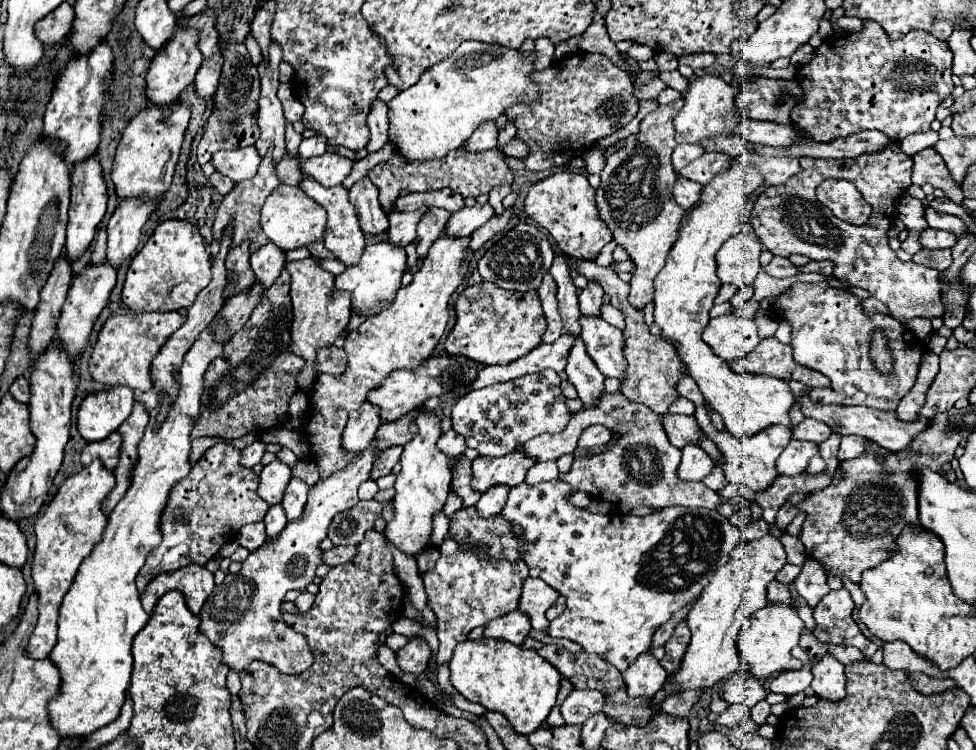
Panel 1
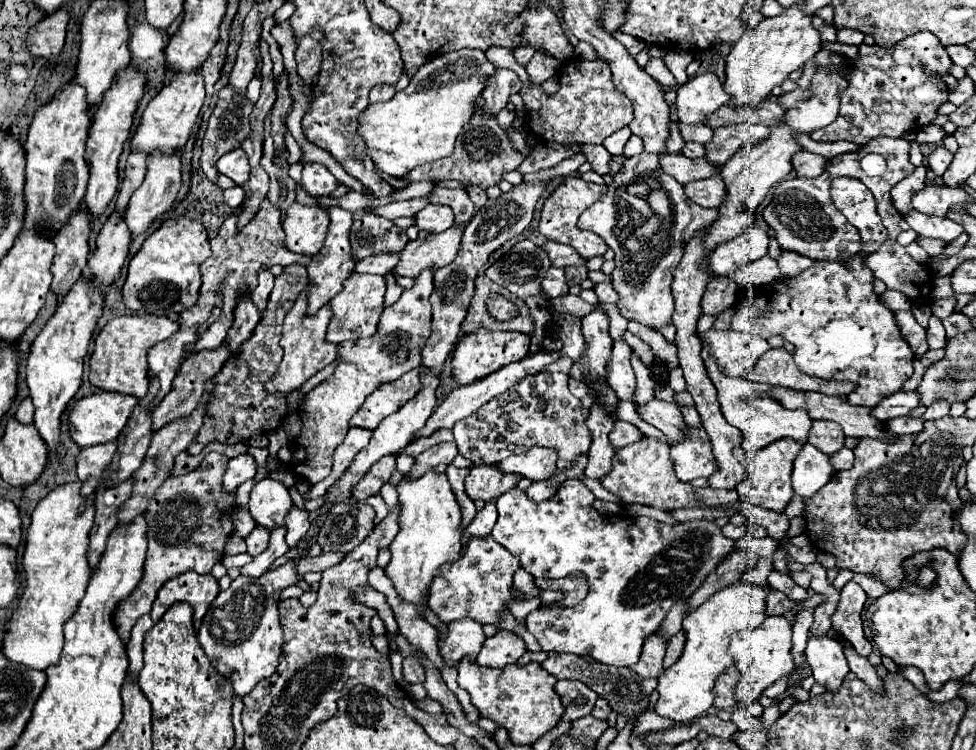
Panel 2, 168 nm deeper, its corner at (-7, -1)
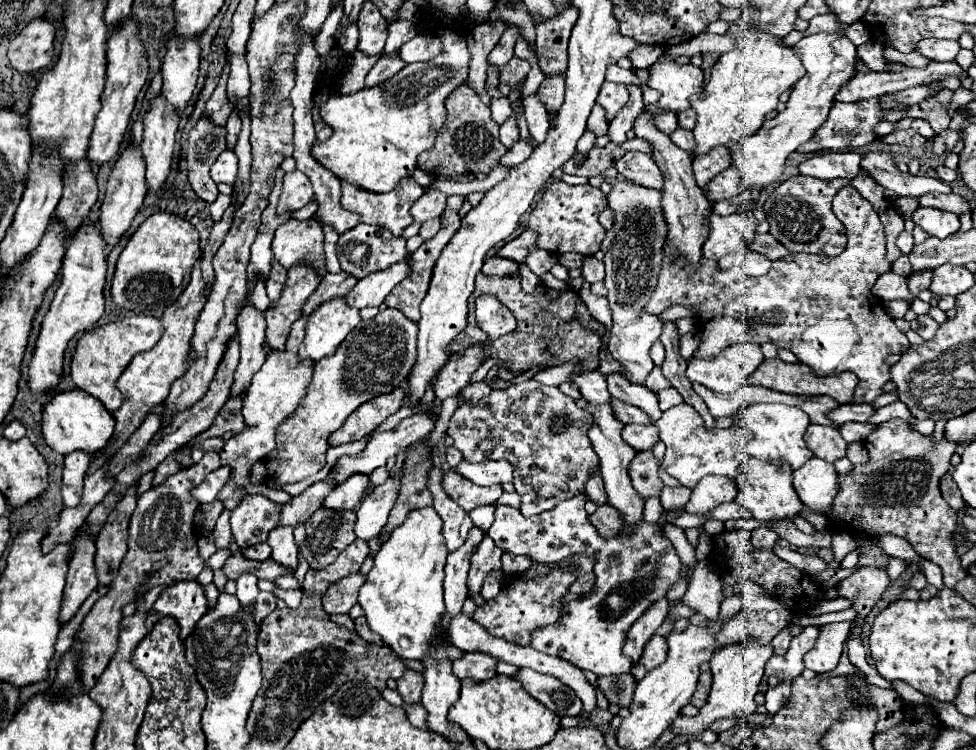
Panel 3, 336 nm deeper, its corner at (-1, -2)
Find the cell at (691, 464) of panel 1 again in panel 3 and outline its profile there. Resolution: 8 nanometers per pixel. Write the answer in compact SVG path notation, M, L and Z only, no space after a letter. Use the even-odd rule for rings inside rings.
M678 404L666 412L662 412L660 420L656 420L656 428L660 430L660 440L666 444L666 454L662 460L662 466L670 476L682 482L682 486L694 488L700 478L708 474L718 474L718 476L732 476L736 478L740 472L740 466L746 464L748 454L746 454L746 444L752 438L750 430L744 428L716 428L716 430L706 430L702 424L702 418L694 408L688 404Z

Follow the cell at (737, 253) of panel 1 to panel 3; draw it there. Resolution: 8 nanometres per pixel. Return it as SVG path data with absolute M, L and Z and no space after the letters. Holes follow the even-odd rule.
M734 212L730 216L710 218L710 236L704 242L704 258L720 260L726 254L738 254L746 250L756 236L756 220L744 212Z

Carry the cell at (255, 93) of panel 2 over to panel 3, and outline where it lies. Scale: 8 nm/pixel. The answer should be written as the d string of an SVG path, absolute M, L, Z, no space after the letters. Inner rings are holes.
M232 110L230 118L228 118L228 124L226 124L226 128L228 128L228 138L226 138L228 140L228 148L234 148L234 144L238 140L238 134L240 134L240 126L242 126L240 116L238 116L236 110Z

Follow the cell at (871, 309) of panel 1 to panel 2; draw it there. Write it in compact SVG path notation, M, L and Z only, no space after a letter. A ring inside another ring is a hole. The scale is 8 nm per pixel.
M896 311L896 321L898 321L898 327L900 327L904 339L912 347L912 351L916 355L924 355L928 351L926 331L924 331L924 327L918 325L918 321L912 315L912 311Z

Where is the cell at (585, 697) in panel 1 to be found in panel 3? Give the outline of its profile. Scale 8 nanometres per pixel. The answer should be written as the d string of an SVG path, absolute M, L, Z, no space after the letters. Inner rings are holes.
M520 668L520 672L514 678L520 680L524 690L528 690L552 712L560 716L578 716L582 712L582 700L576 696L576 692L572 692L572 688L564 686L556 676L540 674L530 668Z

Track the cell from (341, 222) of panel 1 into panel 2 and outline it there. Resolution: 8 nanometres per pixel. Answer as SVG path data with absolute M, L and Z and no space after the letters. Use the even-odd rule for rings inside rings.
M330 207L328 213L330 213L330 227L328 227L328 233L326 233L324 247L308 263L308 291L306 291L308 309L306 309L306 315L314 315L338 291L342 291L344 279L350 277L350 273L352 273L354 265L356 265L356 261L350 255L350 241L348 241L348 231L352 227L352 213L344 211L340 207Z

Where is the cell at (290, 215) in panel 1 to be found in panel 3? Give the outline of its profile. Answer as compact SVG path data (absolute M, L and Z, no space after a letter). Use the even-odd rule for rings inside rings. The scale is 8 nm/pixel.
M314 218L286 220L284 224L278 226L274 240L272 240L274 258L286 268L304 260L310 266L316 266L322 270L324 268L322 246L324 246L322 226Z

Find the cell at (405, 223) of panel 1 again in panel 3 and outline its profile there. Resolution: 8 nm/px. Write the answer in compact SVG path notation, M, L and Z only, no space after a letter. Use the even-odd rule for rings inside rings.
M338 272L338 274L330 274L324 276L324 280L320 282L316 294L312 294L312 298L308 298L308 304L304 304L306 308L302 310L304 316L310 316L312 310L316 306L320 306L322 302L334 298L334 296L342 296L342 294L348 294L354 286L356 286L356 276L348 276L348 272Z

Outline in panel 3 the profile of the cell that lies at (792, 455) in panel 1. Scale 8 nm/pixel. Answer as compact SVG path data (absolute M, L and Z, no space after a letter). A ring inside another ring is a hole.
M812 456L808 464L792 474L792 484L802 504L810 506L816 512L828 514L832 508L832 500L838 492L836 478L838 472L830 462Z

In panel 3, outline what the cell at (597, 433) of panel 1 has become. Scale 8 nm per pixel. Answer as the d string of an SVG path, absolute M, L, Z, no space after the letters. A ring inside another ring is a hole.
M628 424L628 426L624 426L622 436L624 436L624 442L636 450L650 450L658 440L658 428L654 424L650 424L650 426Z

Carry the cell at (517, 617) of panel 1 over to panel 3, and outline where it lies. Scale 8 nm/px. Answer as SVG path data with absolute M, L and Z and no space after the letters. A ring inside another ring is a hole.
M464 652L460 660L454 662L454 674L464 680L490 680L496 676L496 664L498 660L488 654L476 654L476 652Z

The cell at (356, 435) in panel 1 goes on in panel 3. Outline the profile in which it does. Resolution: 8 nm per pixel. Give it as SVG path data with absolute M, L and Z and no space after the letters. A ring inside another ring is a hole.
M330 470L324 480L314 482L300 496L294 496L288 504L284 504L280 524L296 526L298 522L306 522L322 506L322 500L328 496L328 492L334 490L334 486L336 484L332 484L332 470Z

